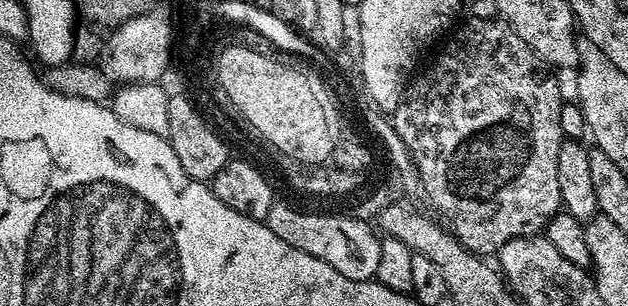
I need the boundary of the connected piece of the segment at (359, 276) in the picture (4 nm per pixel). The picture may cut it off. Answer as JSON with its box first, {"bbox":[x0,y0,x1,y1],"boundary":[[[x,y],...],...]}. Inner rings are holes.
{"bbox":[265,207,382,282],"boundary":[[[285,207],[271,209],[265,218],[265,224],[284,240],[284,244],[292,244],[292,248],[300,248],[300,252],[308,252],[308,256],[316,256],[316,260],[324,260],[324,264],[332,264],[340,276],[348,276],[348,280],[357,282],[371,281],[380,268],[380,244],[382,238],[375,227],[365,222],[365,217],[350,219],[348,216],[336,214],[333,218],[303,217]]]}

